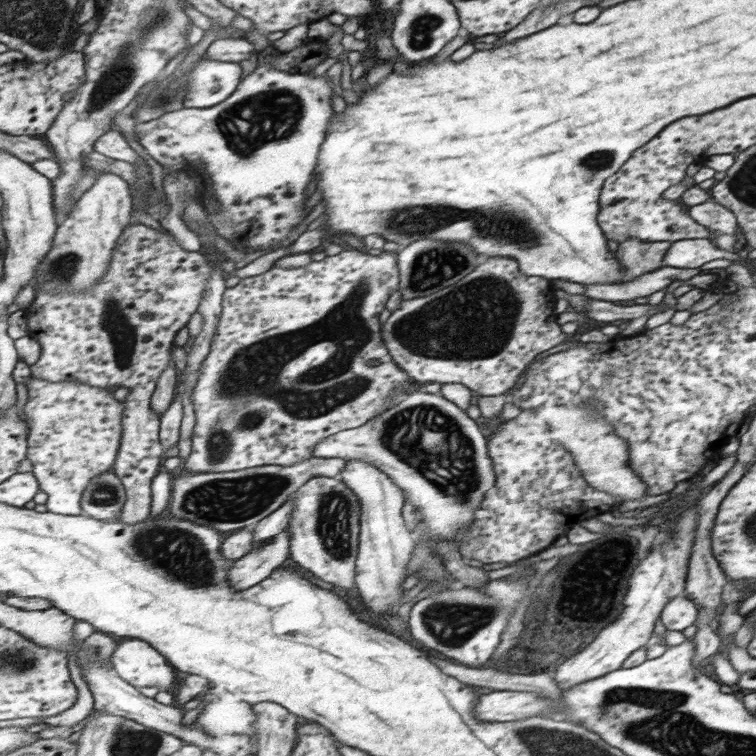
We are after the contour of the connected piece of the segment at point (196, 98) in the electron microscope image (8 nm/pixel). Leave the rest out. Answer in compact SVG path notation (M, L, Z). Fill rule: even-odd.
M203 59L188 81L185 108L211 108L229 99L242 83L243 66L238 62Z

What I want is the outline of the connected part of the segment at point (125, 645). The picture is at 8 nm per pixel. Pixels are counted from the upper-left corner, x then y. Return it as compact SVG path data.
M119 639L112 663L119 676L137 688L156 686L174 694L179 683L177 670L167 657L141 639Z

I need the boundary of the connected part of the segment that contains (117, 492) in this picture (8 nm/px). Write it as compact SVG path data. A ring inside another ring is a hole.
M114 470L91 479L86 494L83 494L82 509L88 517L97 520L119 520L127 502L126 486Z

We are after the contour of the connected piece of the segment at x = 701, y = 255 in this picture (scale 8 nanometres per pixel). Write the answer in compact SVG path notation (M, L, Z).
M710 238L685 239L671 242L663 254L663 266L671 268L697 268L709 260L725 258L732 263L740 259L735 251L719 249Z

